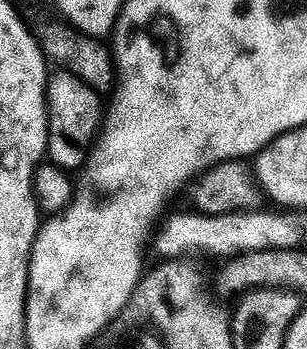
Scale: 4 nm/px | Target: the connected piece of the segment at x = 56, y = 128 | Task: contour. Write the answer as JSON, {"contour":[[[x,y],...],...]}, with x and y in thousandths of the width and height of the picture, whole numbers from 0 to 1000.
{"contour":[[[208,209],[192,226],[166,223],[150,241],[150,312],[160,330],[160,430],[156,444],[173,476],[199,481],[218,496],[241,496],[270,476],[283,436],[267,421],[290,424],[313,378],[326,364],[326,344],[339,330],[336,298],[319,298],[322,264],[241,212]]]}

